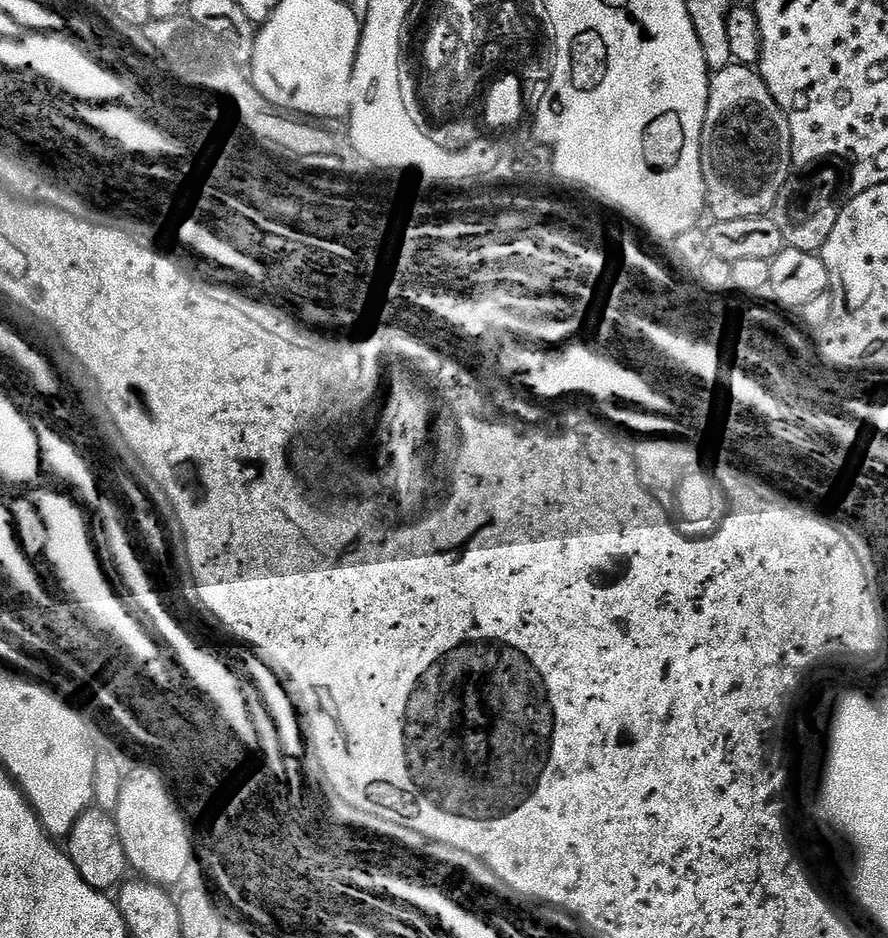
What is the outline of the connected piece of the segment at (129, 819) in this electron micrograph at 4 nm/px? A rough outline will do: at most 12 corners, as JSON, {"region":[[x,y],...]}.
{"region":[[152,768],[123,777],[114,813],[128,867],[173,886],[194,836]]}

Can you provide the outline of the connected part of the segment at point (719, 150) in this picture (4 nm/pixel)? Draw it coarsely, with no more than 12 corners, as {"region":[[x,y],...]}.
{"region":[[755,67],[711,73],[700,139],[711,219],[766,216],[793,175]]}

